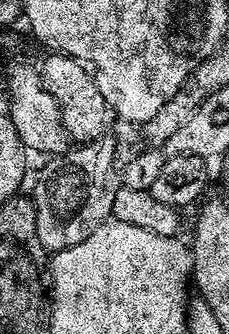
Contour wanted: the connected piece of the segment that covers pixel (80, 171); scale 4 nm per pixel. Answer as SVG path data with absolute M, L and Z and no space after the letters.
M156 116L151 121L140 125L131 121L114 120L108 133L104 133L95 141L86 141L78 144L77 149L50 156L49 161L41 169L37 182L33 185L31 200L35 207L35 231L39 235L39 243L50 254L63 251L67 247L75 247L75 243L83 243L91 231L100 225L102 221L110 220L115 203L117 190L121 188L121 173L125 170L132 157L140 150L149 147L157 147L168 139L169 134L177 130L178 122L165 116Z

